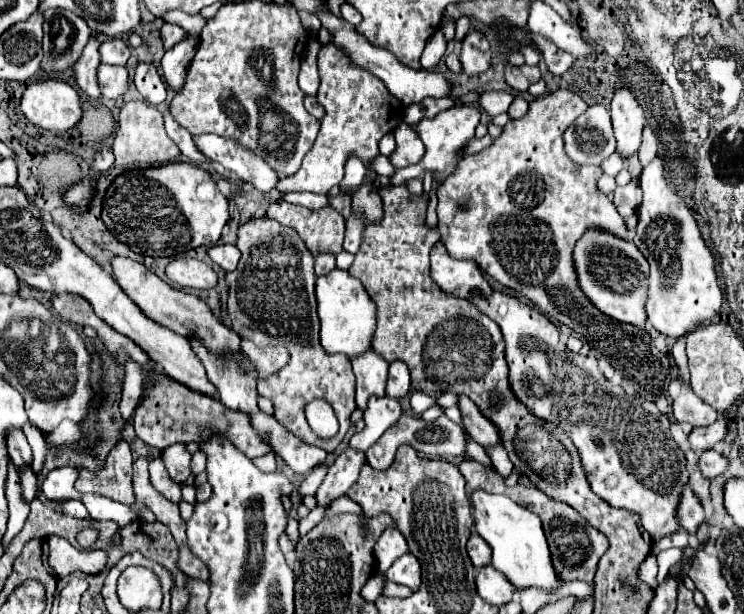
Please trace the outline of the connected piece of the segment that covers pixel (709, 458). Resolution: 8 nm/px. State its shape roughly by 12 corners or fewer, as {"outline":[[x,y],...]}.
{"outline":[[714,450],[702,452],[698,468],[708,480],[720,476],[728,460]]}

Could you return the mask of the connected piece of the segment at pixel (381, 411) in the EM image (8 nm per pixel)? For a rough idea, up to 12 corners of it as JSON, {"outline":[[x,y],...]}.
{"outline":[[374,398],[350,448],[366,452],[402,416],[400,402]]}

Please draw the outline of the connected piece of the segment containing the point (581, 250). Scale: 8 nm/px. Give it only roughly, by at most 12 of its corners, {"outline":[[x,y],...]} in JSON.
{"outline":[[592,226],[576,242],[580,290],[602,314],[644,326],[648,262]]}

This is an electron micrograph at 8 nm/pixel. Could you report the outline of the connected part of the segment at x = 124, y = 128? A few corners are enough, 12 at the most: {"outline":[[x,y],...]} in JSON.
{"outline":[[142,100],[122,106],[116,166],[174,162],[178,146]]}

